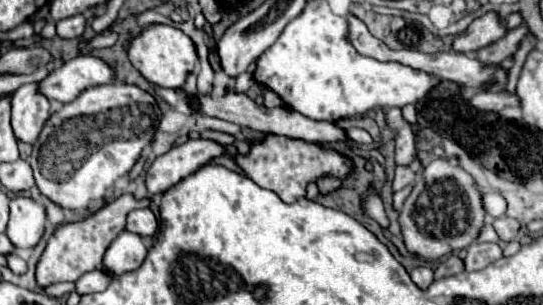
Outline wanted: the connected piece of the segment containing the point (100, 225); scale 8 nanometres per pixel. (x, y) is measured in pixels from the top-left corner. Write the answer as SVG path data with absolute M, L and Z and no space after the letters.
M122 194L120 198L116 198L116 200L108 202L106 206L102 206L92 216L88 216L88 218L84 218L80 222L58 226L54 230L54 234L50 236L42 256L38 258L36 284L40 288L46 288L46 286L58 284L58 282L76 282L84 272L100 268L106 248L124 230L126 214L130 210L134 210L134 208L148 208L148 206L150 206L150 198L138 200L132 194Z

